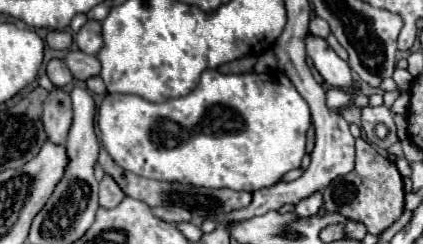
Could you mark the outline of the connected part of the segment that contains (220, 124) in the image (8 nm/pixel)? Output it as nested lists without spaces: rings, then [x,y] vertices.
[[[205,70],[201,74],[201,82],[199,86],[181,98],[171,98],[167,102],[147,102],[135,94],[107,94],[103,104],[99,106],[99,130],[101,130],[101,142],[105,144],[107,152],[111,154],[111,158],[123,166],[125,170],[145,176],[145,178],[153,178],[153,180],[163,180],[163,182],[181,182],[181,184],[191,184],[191,186],[205,186],[205,188],[229,188],[229,190],[245,190],[245,192],[255,192],[267,186],[273,186],[281,180],[281,176],[289,170],[295,170],[301,166],[301,158],[305,156],[305,132],[311,124],[311,114],[309,114],[309,106],[307,102],[301,98],[301,94],[295,90],[295,86],[291,84],[291,80],[281,72],[281,78],[277,74],[273,74],[273,80],[269,74],[219,74],[217,70]]]

